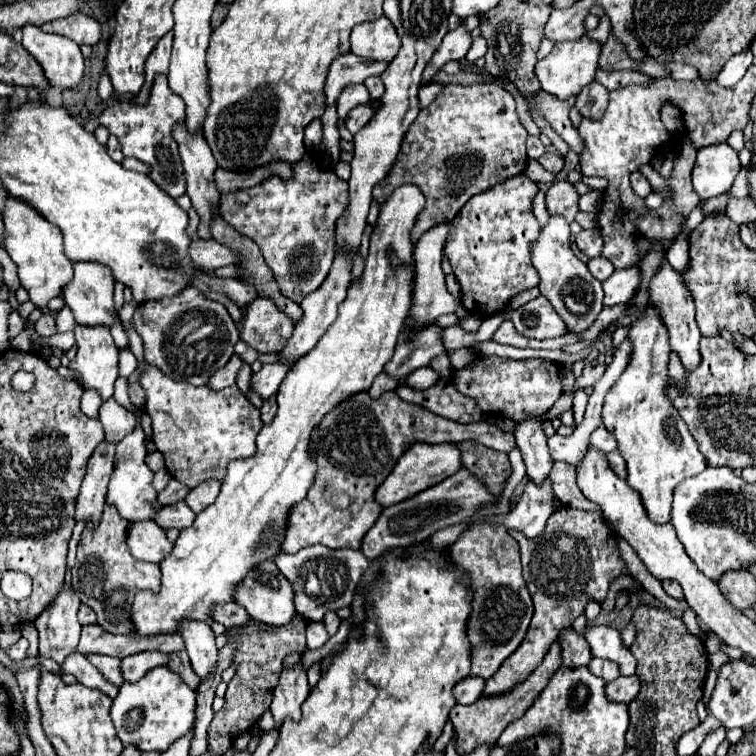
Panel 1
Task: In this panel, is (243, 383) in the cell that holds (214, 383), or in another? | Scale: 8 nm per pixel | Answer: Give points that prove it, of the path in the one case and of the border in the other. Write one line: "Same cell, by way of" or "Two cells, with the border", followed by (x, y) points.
Two cells, with the border (236, 383), (237, 372), (241, 369), (241, 366), (244, 363)

